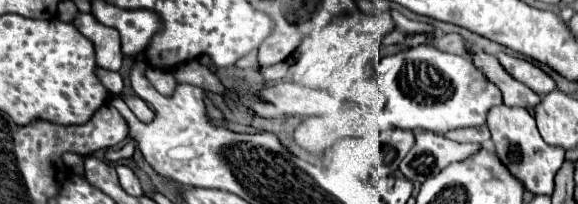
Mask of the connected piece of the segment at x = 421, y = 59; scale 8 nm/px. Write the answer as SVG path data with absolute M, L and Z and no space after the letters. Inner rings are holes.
M420 45L416 49L398 51L396 55L382 57L376 69L376 79L380 83L380 91L386 95L386 117L394 127L400 129L422 127L444 135L446 131L460 127L480 127L486 123L486 113L496 107L496 101L502 101L500 89L490 83L466 57L442 53L430 45Z

